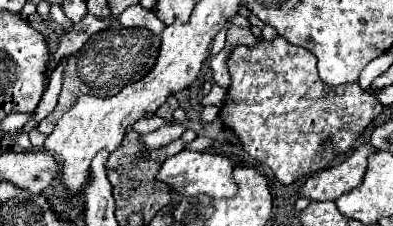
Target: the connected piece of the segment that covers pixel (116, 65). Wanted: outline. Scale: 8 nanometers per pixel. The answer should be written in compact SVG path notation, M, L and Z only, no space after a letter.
M111 26L107 30L101 30L101 32L93 34L85 42L85 46L69 58L69 62L65 66L65 76L63 76L63 88L61 88L61 94L59 94L59 102L57 102L55 110L39 122L37 130L43 132L43 134L51 134L57 120L69 108L73 108L73 104L77 102L77 98L81 94L113 96L123 86L139 80L143 74L147 74L151 70L151 66L157 58L159 44L161 44L161 38L151 34L145 28L115 28L115 26Z

